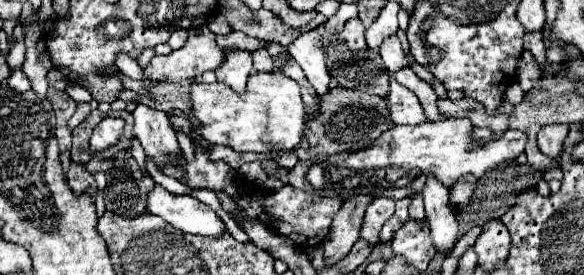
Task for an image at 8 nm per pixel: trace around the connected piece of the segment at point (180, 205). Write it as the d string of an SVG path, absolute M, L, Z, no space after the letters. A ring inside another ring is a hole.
M155 185L149 191L147 213L165 219L183 233L215 237L225 231L225 223L213 213L211 207L191 195L173 195L161 185Z

